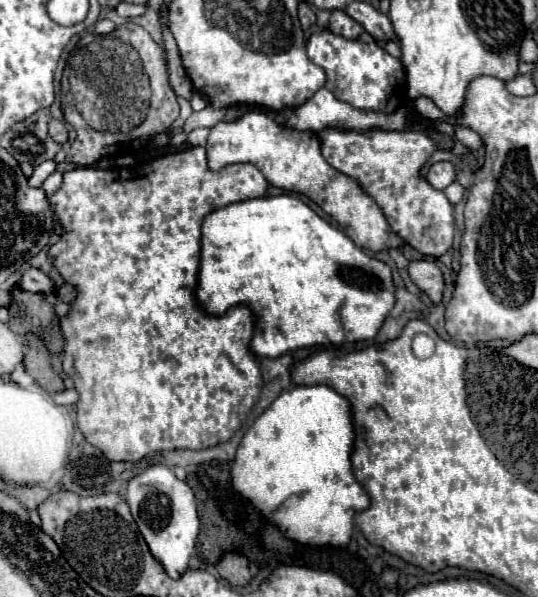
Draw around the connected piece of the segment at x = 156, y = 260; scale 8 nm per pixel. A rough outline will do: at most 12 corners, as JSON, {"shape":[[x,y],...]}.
{"shape":[[193,147],[79,167],[49,249],[109,461],[227,441],[253,315],[195,303],[201,221],[263,197]]}

